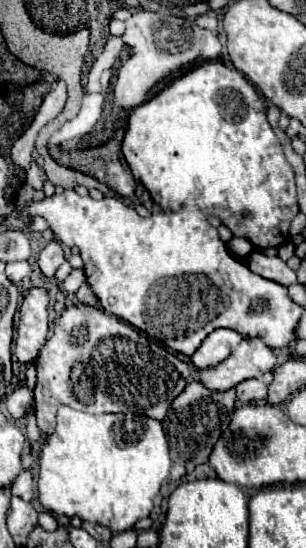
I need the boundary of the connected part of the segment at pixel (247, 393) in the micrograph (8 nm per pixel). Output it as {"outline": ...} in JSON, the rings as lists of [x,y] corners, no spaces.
{"outline":[[[244,380],[236,386],[236,398],[240,402],[254,402],[266,398],[266,384],[262,380]]]}

